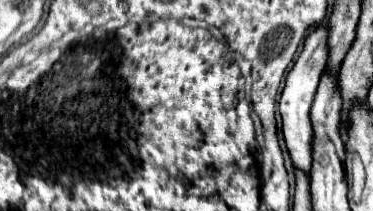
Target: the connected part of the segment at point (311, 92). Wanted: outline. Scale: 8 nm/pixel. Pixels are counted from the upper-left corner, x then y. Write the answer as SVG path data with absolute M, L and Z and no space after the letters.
M327 24L317 26L305 40L303 52L299 54L297 62L293 64L293 68L287 74L283 92L281 92L281 100L279 100L279 112L281 112L281 120L283 120L283 138L287 144L287 150L291 154L293 164L309 174L311 168L311 140L313 140L313 130L311 130L311 120L309 120L309 108L319 84L319 76L325 70L325 62L327 62Z

